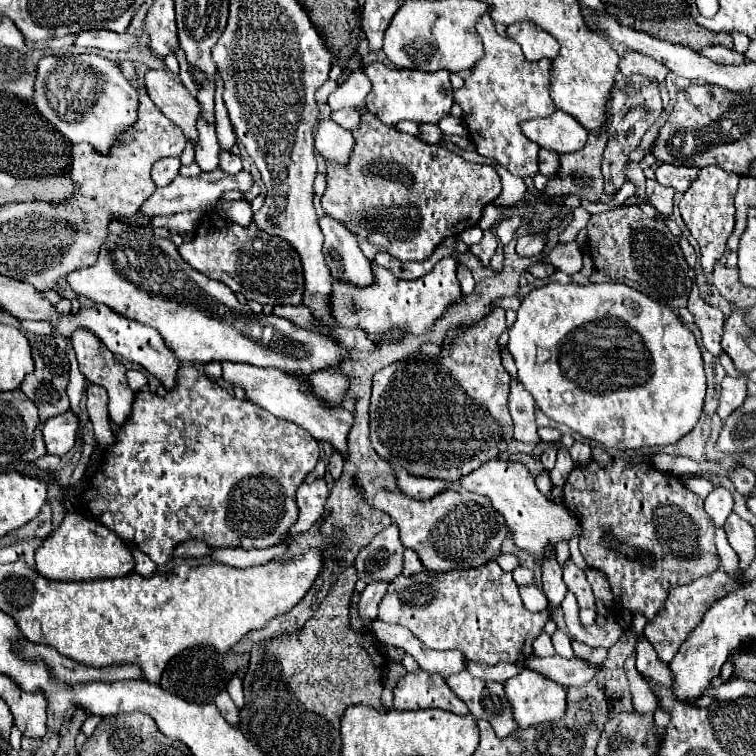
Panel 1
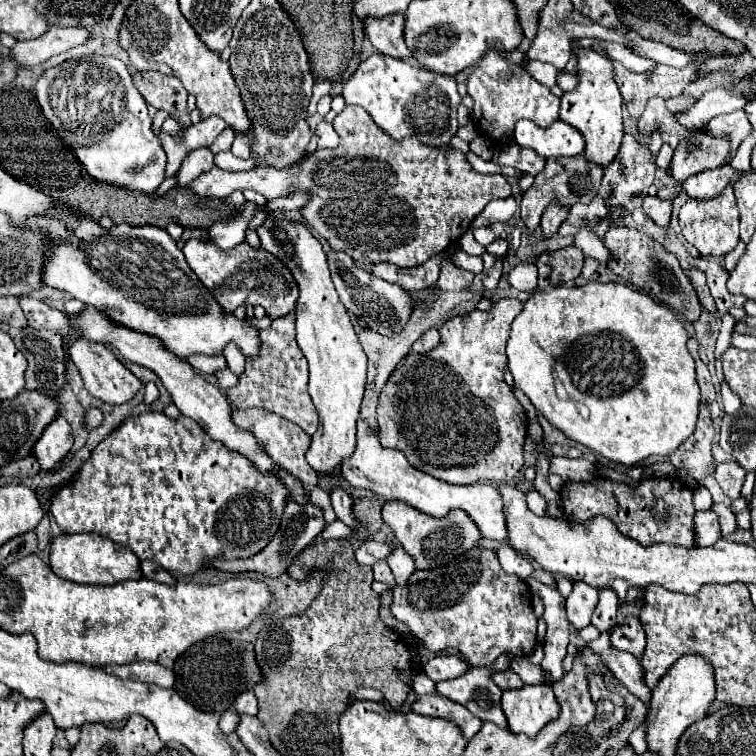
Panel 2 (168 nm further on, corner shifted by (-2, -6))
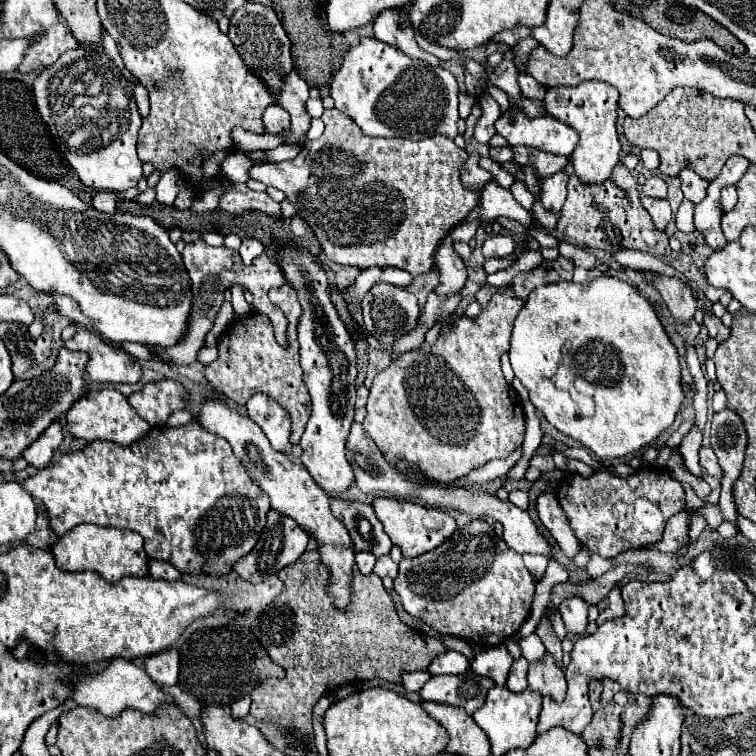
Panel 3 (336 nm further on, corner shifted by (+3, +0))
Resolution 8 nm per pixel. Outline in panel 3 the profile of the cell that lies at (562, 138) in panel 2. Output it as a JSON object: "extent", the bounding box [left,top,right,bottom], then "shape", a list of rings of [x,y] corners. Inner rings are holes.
{"extent":[496,109,578,155],"shape":[[[514,109],[500,115],[496,121],[496,131],[512,145],[536,147],[554,155],[572,155],[578,145],[578,133],[566,123],[560,123],[552,115],[530,119]]]}

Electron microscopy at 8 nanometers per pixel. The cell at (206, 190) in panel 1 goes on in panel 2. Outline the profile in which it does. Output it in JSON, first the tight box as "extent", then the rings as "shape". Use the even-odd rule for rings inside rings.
{"extent":[189,105,511,267],"shape":[[[347,105],[333,119],[333,127],[341,137],[339,147],[317,149],[289,169],[259,165],[251,171],[223,171],[213,167],[189,187],[201,197],[221,199],[237,189],[253,189],[267,199],[307,191],[309,201],[301,207],[301,215],[331,249],[347,253],[359,265],[389,261],[399,267],[417,267],[439,255],[461,239],[489,201],[511,195],[511,185],[503,175],[477,173],[465,153],[451,147],[445,151],[427,147],[415,137],[397,143],[377,129],[365,109],[355,105]]]}

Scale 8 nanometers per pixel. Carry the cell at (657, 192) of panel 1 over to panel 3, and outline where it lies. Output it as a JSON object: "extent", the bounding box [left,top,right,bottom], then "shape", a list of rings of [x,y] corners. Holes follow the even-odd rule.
{"extent":[642,195,672,231],"shape":[[[642,195],[642,207],[650,213],[656,229],[664,231],[664,227],[668,225],[668,221],[672,219],[672,211],[670,211],[670,205],[666,199],[654,199],[654,197],[646,197]]]}

